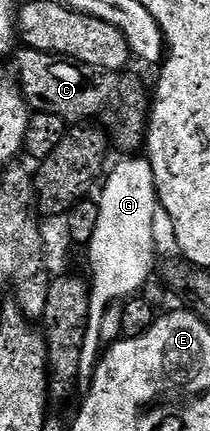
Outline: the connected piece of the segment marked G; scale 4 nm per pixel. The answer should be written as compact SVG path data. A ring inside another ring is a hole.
M129 156L107 172L101 195L98 195L99 222L95 234L86 246L92 269L90 276L90 322L84 343L84 355L80 355L79 386L89 386L100 360L100 325L105 312L114 301L126 301L139 294L153 278L158 263L154 241L154 213L159 209L155 176L147 158Z

